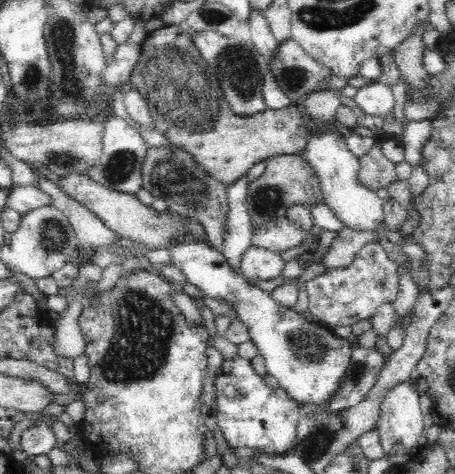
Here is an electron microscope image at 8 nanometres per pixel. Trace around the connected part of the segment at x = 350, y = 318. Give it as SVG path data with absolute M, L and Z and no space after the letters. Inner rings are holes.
M372 242L364 246L354 264L348 268L326 269L324 274L309 274L299 280L303 283L309 298L309 311L314 321L320 321L327 327L349 326L375 316L376 310L388 302L392 304L400 290L401 265L391 262L379 243Z

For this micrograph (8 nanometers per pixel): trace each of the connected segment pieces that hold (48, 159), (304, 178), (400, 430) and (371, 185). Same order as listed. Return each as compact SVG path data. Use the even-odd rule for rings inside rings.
M102 118L68 119L38 126L20 122L14 126L14 130L6 132L5 147L18 160L46 164L48 170L53 171L58 177L70 175L70 172L84 174L92 166L96 166L96 160L100 158L104 130L105 121Z
M302 153L276 155L266 161L263 176L252 181L247 191L247 208L254 226L262 222L272 222L276 218L288 218L287 208L295 205L310 207L324 203L321 182L316 171Z
M409 381L401 382L386 393L377 422L377 433L384 447L384 454L410 454L410 448L416 446L418 438L426 433L422 420L425 414L420 409L419 396L417 388Z
M377 142L365 155L359 156L358 160L360 185L372 191L378 191L398 181L394 170L396 163L386 158L380 143Z

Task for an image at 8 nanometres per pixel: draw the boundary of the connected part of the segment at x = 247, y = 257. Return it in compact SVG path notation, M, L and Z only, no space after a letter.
M251 246L245 250L238 268L251 282L273 282L280 277L286 264L281 254Z

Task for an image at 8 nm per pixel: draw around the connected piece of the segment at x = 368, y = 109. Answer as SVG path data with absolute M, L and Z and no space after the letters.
M376 81L359 88L353 99L356 101L355 108L362 109L366 114L378 115L382 118L392 113L394 108L392 87Z

